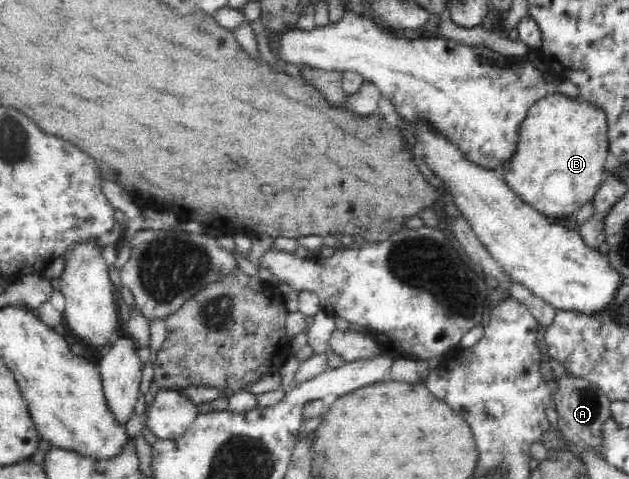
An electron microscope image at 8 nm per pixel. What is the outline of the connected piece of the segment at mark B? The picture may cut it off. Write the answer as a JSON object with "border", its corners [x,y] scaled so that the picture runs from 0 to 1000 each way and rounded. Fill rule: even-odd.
{"border":[[[870,196],[828,251],[822,294],[819,324],[792,357],[835,426],[892,463],[944,413],[968,315],[962,232],[895,196]]]}

